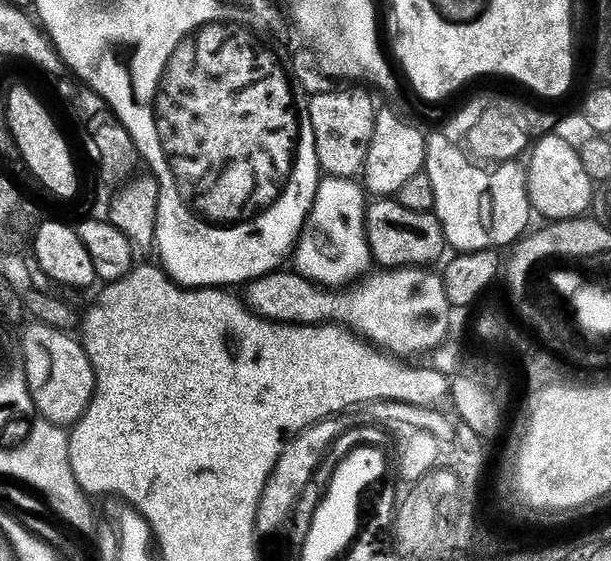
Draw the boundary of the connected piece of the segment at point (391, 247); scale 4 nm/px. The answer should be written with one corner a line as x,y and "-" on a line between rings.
376,199
372,206
367,206
363,219
363,232
366,234
366,246
371,260
380,267
428,267
443,255
446,250
444,233
440,223
431,212
408,210
402,207
395,199

